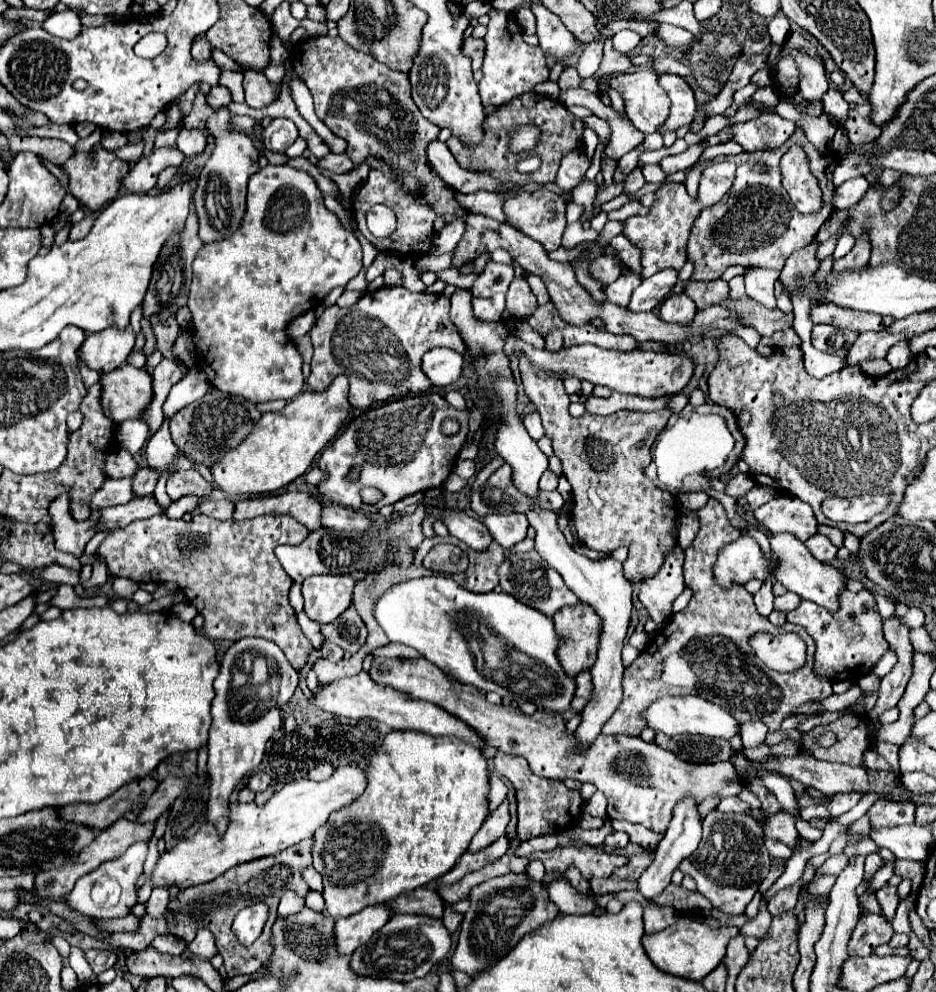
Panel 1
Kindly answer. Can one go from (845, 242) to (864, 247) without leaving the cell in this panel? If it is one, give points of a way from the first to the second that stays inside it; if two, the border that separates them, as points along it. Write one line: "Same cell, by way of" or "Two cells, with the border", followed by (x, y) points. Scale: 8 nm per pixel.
Two cells, with the border (832, 261), (845, 257), (854, 247), (856, 240)

